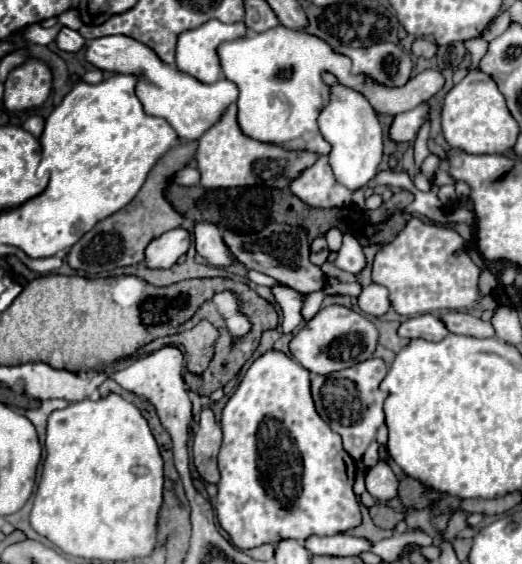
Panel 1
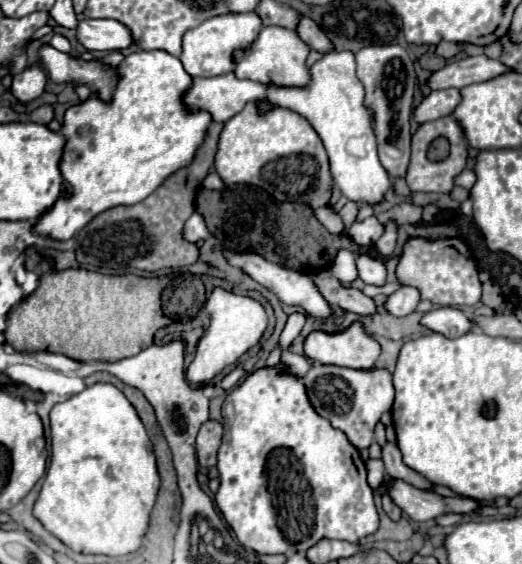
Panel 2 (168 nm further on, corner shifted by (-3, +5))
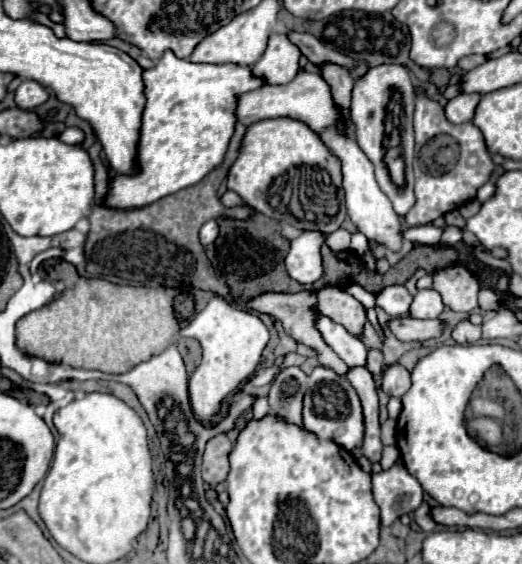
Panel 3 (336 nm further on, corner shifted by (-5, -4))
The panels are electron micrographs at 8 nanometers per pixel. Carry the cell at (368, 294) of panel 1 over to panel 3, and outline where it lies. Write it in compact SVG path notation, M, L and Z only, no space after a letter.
M424 289L414 295L408 315L412 319L436 319L442 313L442 309L444 305L442 305L440 293L432 289Z

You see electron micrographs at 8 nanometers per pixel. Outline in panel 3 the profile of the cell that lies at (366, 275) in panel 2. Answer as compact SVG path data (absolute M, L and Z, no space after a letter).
M388 285L374 293L376 305L382 307L390 317L406 317L412 295L402 285Z

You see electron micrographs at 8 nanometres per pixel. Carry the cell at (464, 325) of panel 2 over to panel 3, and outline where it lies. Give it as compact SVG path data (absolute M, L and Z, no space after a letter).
M460 321L454 329L452 329L452 339L460 345L470 345L470 343L478 343L482 339L482 327L472 325L470 321Z

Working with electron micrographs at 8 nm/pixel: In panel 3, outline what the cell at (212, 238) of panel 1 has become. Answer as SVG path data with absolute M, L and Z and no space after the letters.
M314 305L310 311L314 313L314 327L320 331L326 345L336 351L348 367L366 363L366 347L354 335L350 335L344 325L338 325L330 317L326 317L318 309L318 305Z

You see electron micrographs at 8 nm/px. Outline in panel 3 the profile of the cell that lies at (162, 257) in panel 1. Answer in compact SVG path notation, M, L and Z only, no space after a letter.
M214 219L206 221L206 223L200 227L200 243L202 243L202 245L210 245L210 243L214 243L216 235L218 235L218 225L216 225Z

